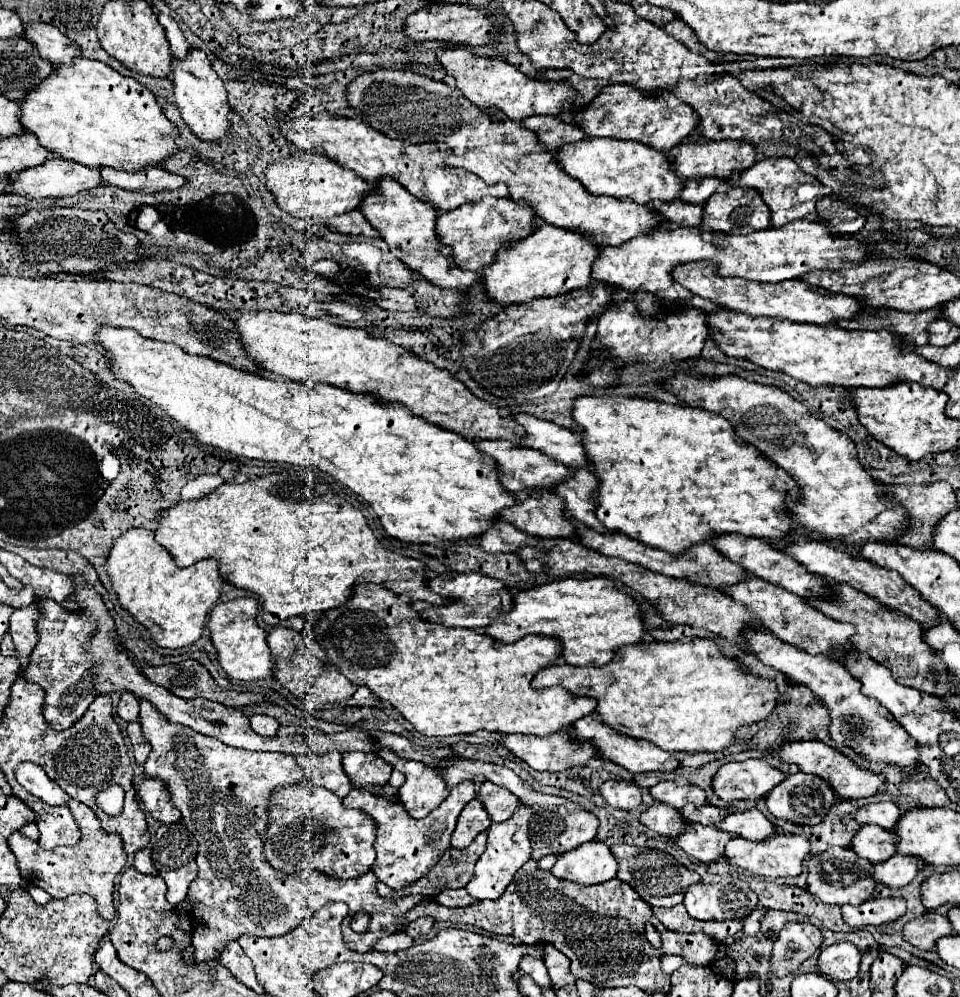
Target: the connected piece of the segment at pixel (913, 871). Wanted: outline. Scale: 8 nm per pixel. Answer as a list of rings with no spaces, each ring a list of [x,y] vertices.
[[[896,853],[886,863],[874,865],[874,879],[888,887],[904,887],[918,875],[920,869],[922,869],[920,859]]]

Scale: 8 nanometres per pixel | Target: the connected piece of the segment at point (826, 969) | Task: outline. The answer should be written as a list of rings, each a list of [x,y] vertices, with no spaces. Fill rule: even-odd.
[[[834,943],[824,947],[818,957],[818,971],[832,981],[850,981],[856,977],[860,953],[852,943]]]

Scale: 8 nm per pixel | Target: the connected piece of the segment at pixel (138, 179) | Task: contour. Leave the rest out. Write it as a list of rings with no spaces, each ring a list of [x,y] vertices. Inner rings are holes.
[[[102,167],[100,173],[102,173],[102,179],[106,185],[116,185],[116,187],[124,187],[128,191],[144,191],[144,193],[178,189],[186,183],[186,179],[182,175],[164,171],[162,167],[148,167],[146,171],[136,171],[136,173]]]

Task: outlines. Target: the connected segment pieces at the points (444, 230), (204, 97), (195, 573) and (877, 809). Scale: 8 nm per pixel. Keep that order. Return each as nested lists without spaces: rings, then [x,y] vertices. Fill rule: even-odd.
[[[484,197],[476,203],[466,203],[450,213],[442,213],[438,217],[436,231],[442,243],[452,247],[452,257],[458,263],[458,267],[482,273],[484,267],[494,263],[498,251],[506,249],[514,241],[528,237],[532,233],[534,221],[534,209],[526,201],[514,201],[510,197]]]
[[[196,47],[188,49],[184,59],[172,57],[172,85],[174,85],[174,97],[176,97],[180,115],[184,123],[188,123],[188,127],[194,131],[194,135],[198,135],[204,141],[220,139],[230,127],[230,121],[228,121],[230,105],[226,101],[224,83],[212,69],[202,49],[196,49]]]
[[[128,529],[120,535],[114,541],[106,567],[120,605],[148,627],[152,639],[166,649],[180,649],[202,637],[206,617],[226,583],[218,573],[216,559],[202,559],[186,569],[178,567],[172,555],[156,543],[154,531],[148,529]]]
[[[874,803],[860,807],[852,815],[860,825],[878,825],[882,829],[892,829],[904,813],[906,811],[900,809],[896,803]]]

